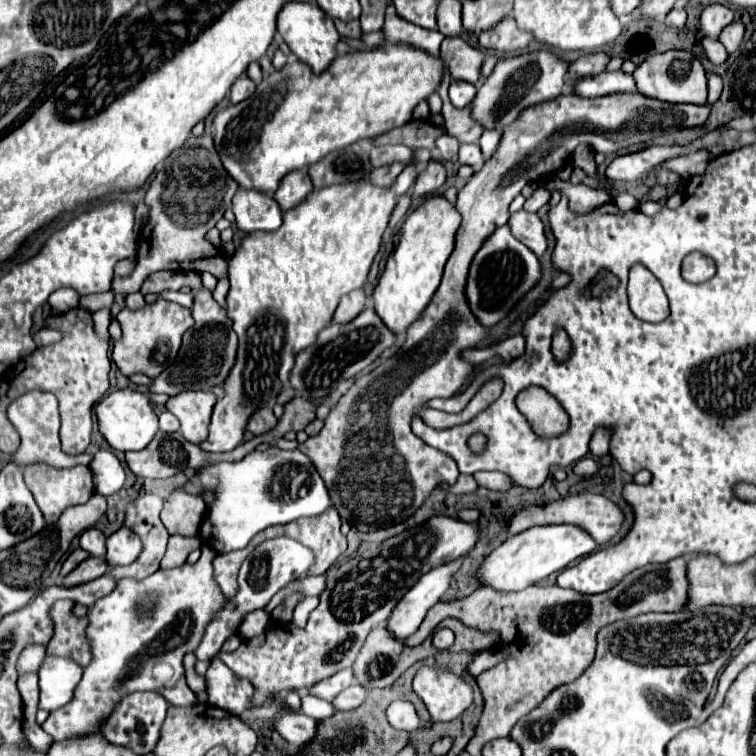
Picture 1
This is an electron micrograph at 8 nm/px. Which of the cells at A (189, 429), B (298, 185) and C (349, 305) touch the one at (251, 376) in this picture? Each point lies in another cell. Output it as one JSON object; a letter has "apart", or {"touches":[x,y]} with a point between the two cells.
{"A":{"touches":[209,421]},"B":{"touches":[299,203]},"C":{"touches":[340,300]}}

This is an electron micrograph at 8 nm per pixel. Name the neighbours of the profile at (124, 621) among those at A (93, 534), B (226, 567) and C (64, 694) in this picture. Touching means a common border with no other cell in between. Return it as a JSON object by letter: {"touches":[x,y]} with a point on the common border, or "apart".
{"A":"apart","B":{"touches":[214,578]},"C":{"touches":[72,694]}}

